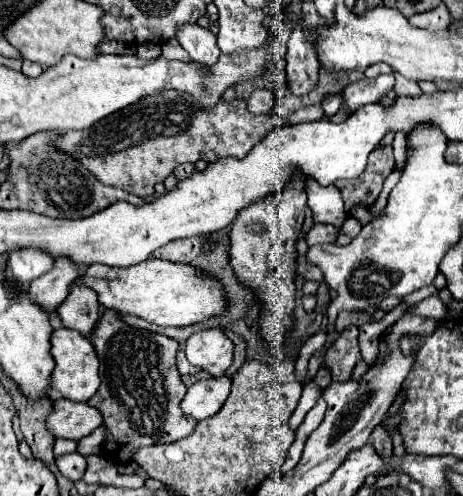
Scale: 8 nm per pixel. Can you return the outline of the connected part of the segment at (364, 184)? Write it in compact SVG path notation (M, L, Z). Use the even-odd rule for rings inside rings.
M378 146L370 152L368 166L356 180L338 180L334 186L340 190L344 198L344 210L350 214L354 204L370 206L382 192L384 180L394 170L394 150L392 146Z

